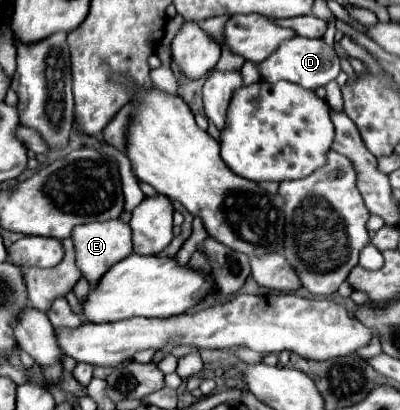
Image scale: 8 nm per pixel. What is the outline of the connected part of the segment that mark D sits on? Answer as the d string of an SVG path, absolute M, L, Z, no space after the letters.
M294 36L286 42L282 42L280 48L270 58L260 62L262 80L266 80L266 82L288 80L288 82L300 84L302 88L308 88L308 90L316 90L320 86L326 86L328 82L336 80L340 72L342 72L340 58L334 52L334 48L328 46L324 40L310 40L304 36Z

